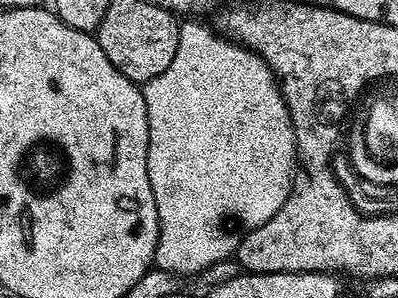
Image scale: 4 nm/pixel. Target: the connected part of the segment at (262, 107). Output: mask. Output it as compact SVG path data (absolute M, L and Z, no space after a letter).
M186 19L179 24L178 42L176 43L176 56L172 63L168 63L165 71L160 71L156 79L145 82L141 86L144 95L144 103L148 111L148 183L152 183L152 195L156 195L156 207L158 208L158 242L156 243L156 255L154 265L159 269L174 274L175 277L189 279L190 276L200 275L212 263L233 258L238 252L238 245L253 229L268 223L280 207L288 199L288 195L294 190L294 174L298 172L298 148L296 147L296 135L292 127L290 111L286 106L286 100L282 89L278 86L278 80L274 72L268 67L266 60L251 49L245 49L238 42L230 40L221 32L209 29L201 25L201 20Z

